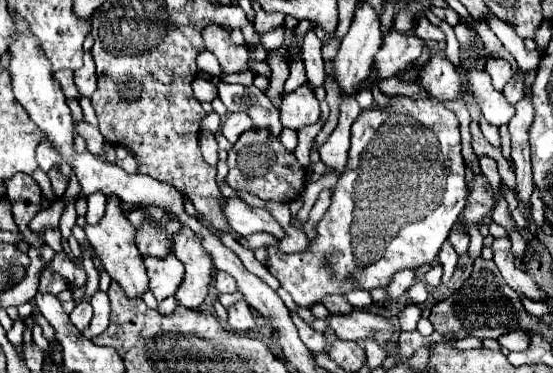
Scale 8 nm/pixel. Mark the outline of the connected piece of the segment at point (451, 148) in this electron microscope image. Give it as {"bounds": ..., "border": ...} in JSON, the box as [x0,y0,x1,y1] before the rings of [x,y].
{"bounds":[267,51,469,307],"border":[[[437,51],[435,55],[429,57],[429,61],[421,67],[419,75],[417,75],[417,81],[415,81],[419,87],[423,87],[427,91],[427,99],[411,99],[411,97],[405,97],[405,95],[391,95],[389,97],[389,103],[385,107],[379,107],[377,103],[373,103],[369,109],[363,109],[359,113],[359,117],[355,119],[353,127],[351,127],[351,149],[349,149],[349,161],[347,161],[347,167],[343,171],[343,175],[339,177],[337,185],[335,185],[335,191],[331,195],[331,207],[327,209],[325,217],[321,219],[321,223],[317,225],[317,239],[311,241],[309,249],[305,253],[293,253],[293,255],[285,255],[281,253],[279,249],[275,247],[267,247],[267,253],[269,253],[269,261],[267,261],[267,269],[281,281],[281,287],[287,289],[293,297],[293,301],[301,307],[311,307],[315,303],[321,301],[323,295],[331,295],[331,293],[347,293],[353,285],[345,283],[345,279],[351,275],[355,279],[355,285],[359,289],[375,289],[375,287],[385,287],[391,277],[401,271],[401,269],[419,269],[421,265],[427,265],[427,263],[433,263],[443,241],[449,237],[449,231],[453,229],[453,225],[459,221],[459,215],[461,211],[465,209],[467,205],[467,187],[465,187],[465,161],[463,161],[463,155],[461,155],[461,135],[459,135],[459,119],[453,111],[449,111],[445,107],[447,101],[463,101],[469,91],[467,91],[467,85],[465,85],[465,79],[463,75],[457,71],[457,67],[447,59],[445,51]]]}

